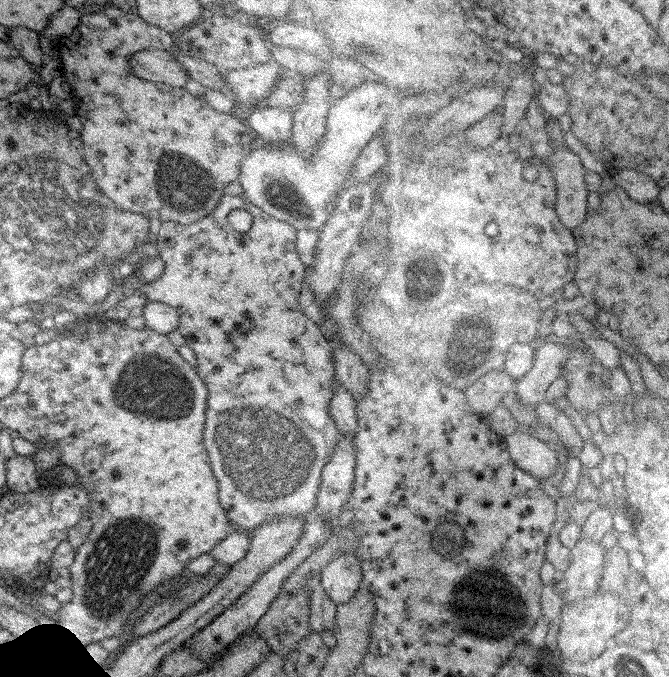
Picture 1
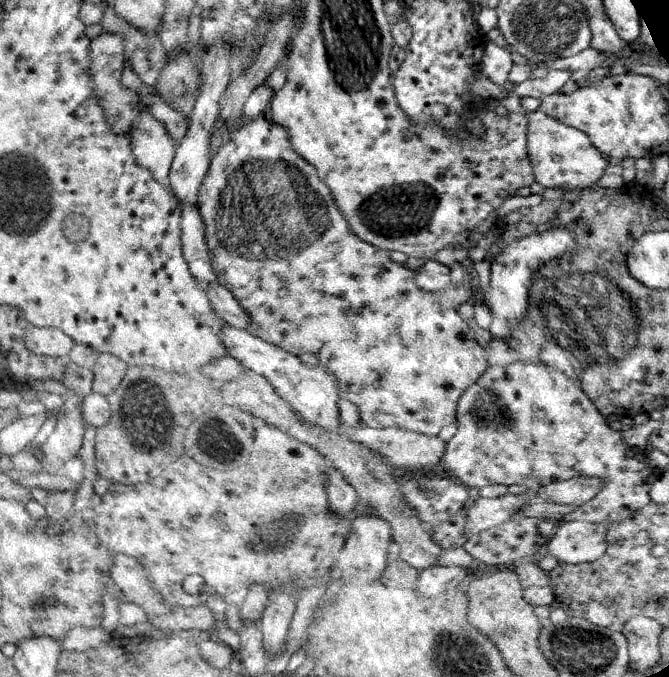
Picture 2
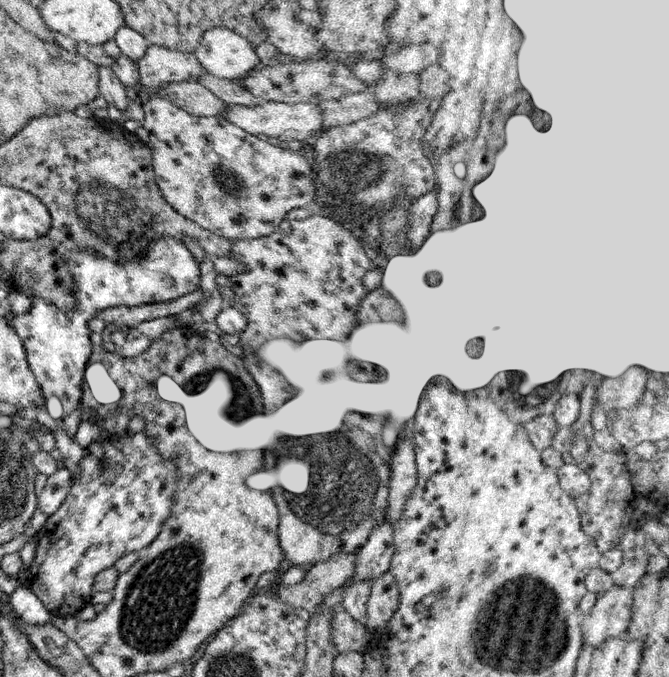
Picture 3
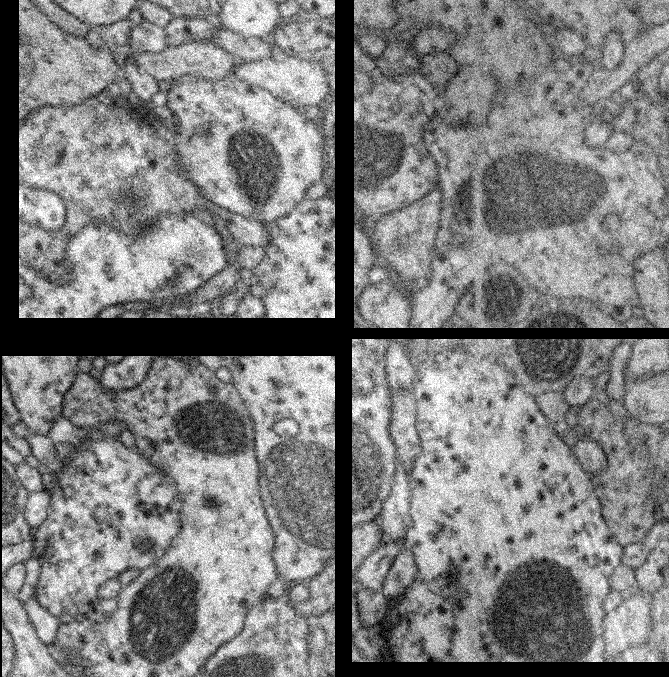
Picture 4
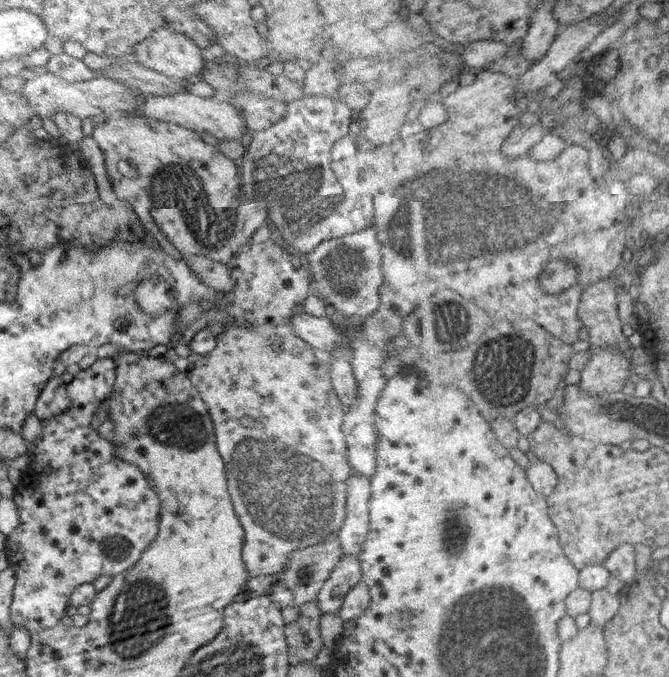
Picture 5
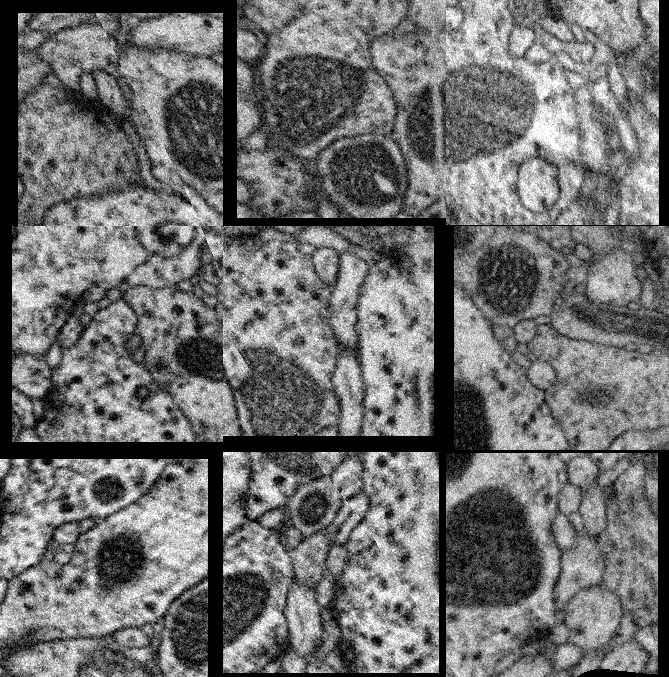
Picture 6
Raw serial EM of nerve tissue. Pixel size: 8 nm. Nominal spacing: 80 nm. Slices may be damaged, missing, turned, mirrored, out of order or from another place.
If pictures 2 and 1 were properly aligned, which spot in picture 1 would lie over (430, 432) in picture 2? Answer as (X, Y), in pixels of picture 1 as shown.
(251, 194)

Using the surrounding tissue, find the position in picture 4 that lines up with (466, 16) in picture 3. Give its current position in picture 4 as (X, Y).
(471, 9)

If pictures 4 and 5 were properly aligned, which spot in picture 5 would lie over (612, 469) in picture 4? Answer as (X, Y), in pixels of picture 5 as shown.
(564, 495)

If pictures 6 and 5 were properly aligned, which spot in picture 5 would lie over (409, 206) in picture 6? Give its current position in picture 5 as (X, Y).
(390, 307)

